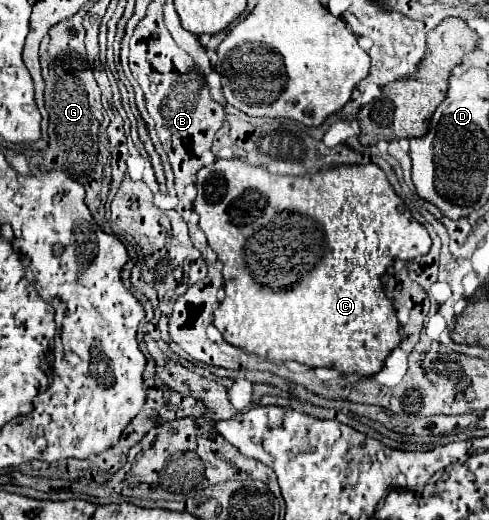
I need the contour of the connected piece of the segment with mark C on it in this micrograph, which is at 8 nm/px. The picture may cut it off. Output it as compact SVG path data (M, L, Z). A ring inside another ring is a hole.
M217 158L213 164L209 164L209 166L205 166L197 172L195 188L197 188L197 198L195 198L193 208L199 214L199 228L205 232L209 246L213 248L219 262L223 264L225 300L213 312L213 326L221 332L221 336L227 344L243 348L245 352L257 354L257 356L267 358L271 362L295 360L295 362L301 362L309 368L325 366L325 368L333 368L341 374L361 374L365 378L377 374L383 368L385 358L391 354L393 348L399 346L401 336L399 336L399 322L397 322L397 316L395 316L393 301L385 294L384 286L381 284L381 276L387 273L387 268L393 264L393 260L409 262L409 260L415 260L417 256L427 254L429 248L431 248L431 238L429 238L429 232L411 216L411 212L405 210L405 204L395 194L395 190L389 184L385 172L377 164L337 166L337 168L325 170L325 172L315 172L313 178L311 178L311 174L305 174L305 176L277 176L277 174L269 174L261 166L251 166L241 158L231 158L231 160ZM249 240L255 244L255 248L245 258L247 262L243 264L243 248L247 246Z

